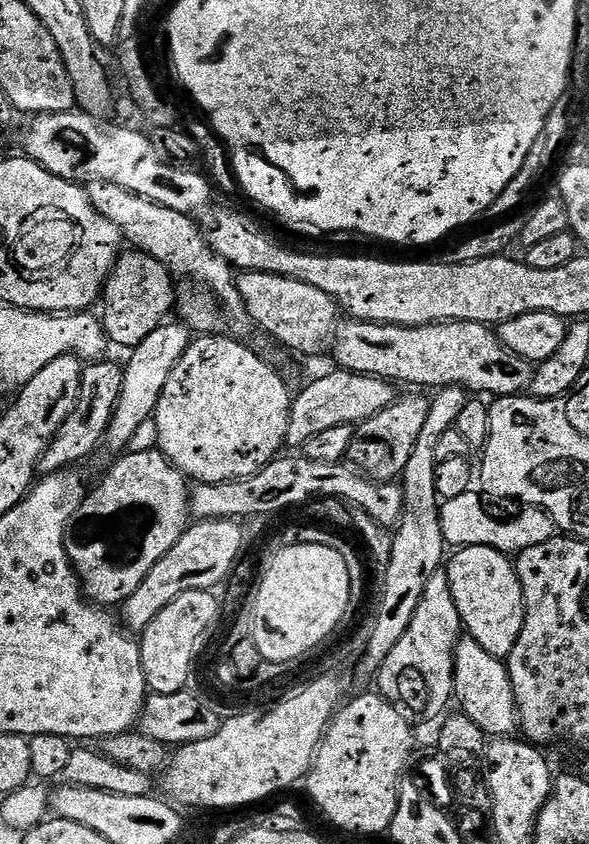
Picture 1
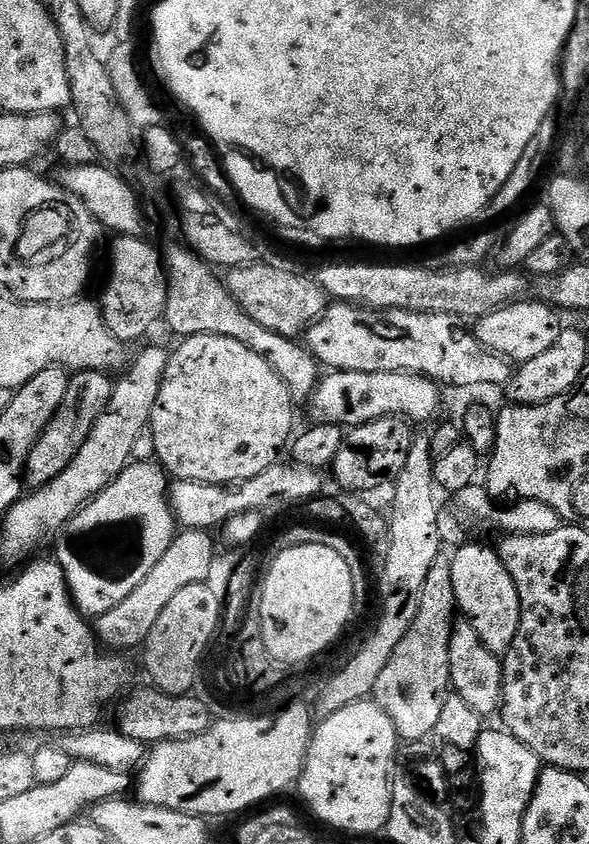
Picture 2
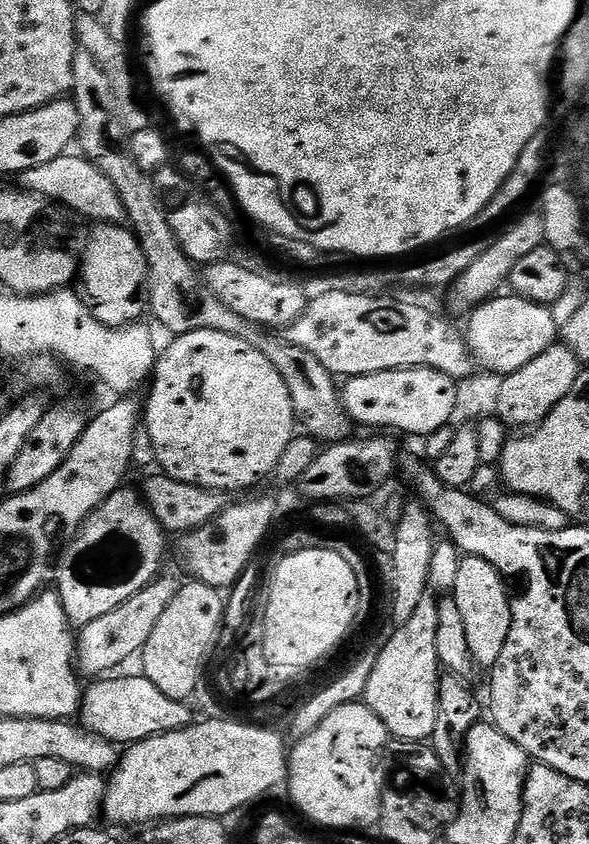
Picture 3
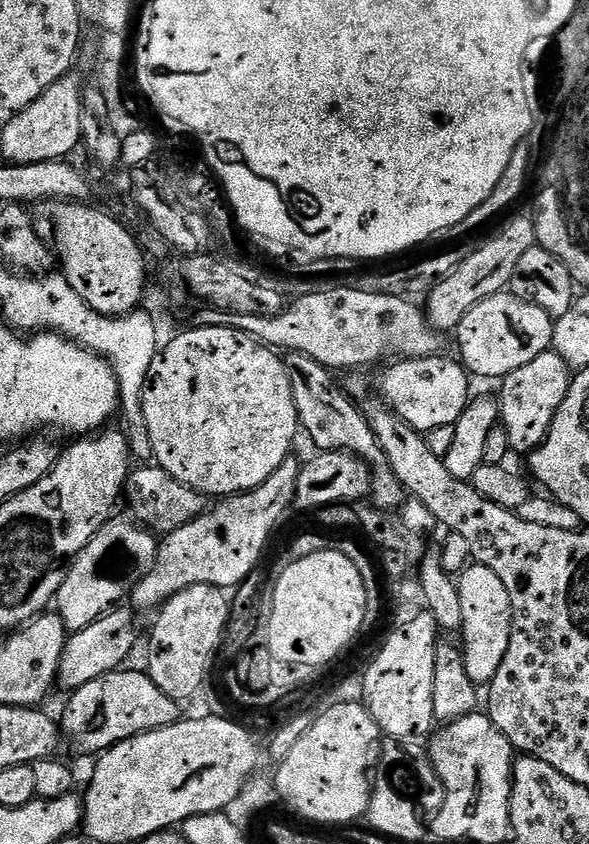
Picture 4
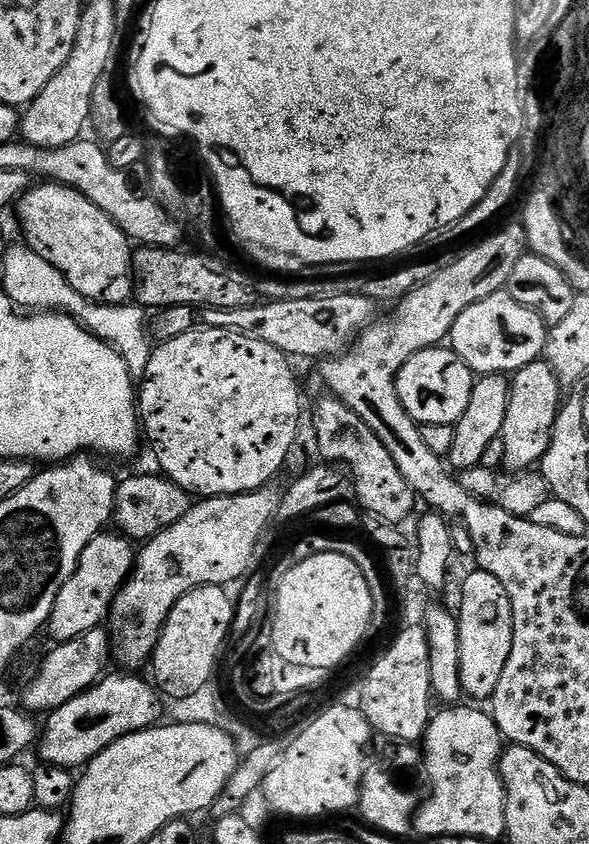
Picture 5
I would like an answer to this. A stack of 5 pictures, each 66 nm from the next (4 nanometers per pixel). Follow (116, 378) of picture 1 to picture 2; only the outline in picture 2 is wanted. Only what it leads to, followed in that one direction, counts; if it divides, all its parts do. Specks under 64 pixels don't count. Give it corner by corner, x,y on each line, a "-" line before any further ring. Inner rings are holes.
106,372
71,373
66,398
62,400
58,414
50,420
50,426
46,426
38,442
34,442
34,450
30,450
30,458
24,467
24,483
29,489
44,488
51,480
58,478
70,462
74,462
78,450
82,450
82,444
90,438
102,410
106,410
113,387
113,377

